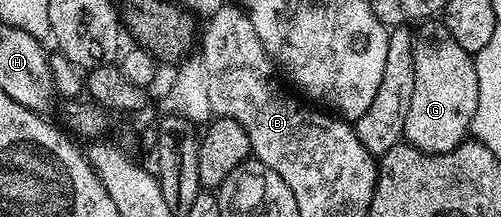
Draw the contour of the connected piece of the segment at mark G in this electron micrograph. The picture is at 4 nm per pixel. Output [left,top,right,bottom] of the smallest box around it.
[403,20,479,153]

